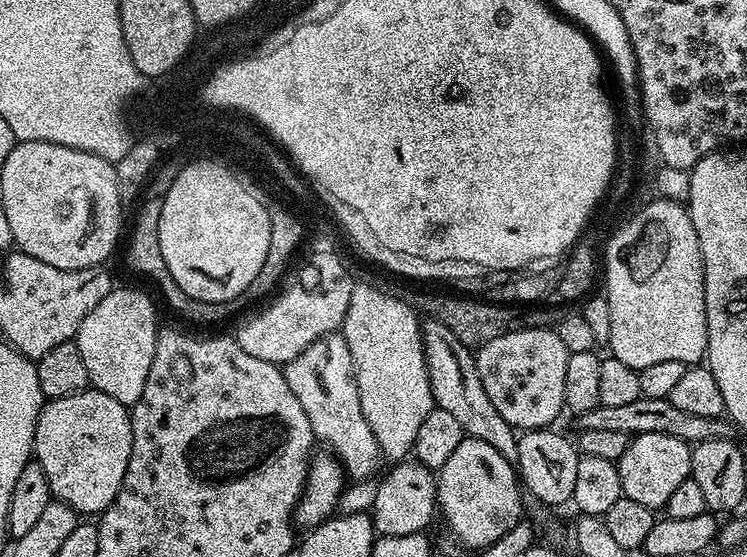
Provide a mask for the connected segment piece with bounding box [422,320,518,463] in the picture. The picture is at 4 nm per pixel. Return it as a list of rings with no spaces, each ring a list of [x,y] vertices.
[[[430,321],[422,332],[422,352],[429,388],[433,403],[442,410],[447,410],[461,422],[469,436],[474,436],[493,443],[496,449],[511,461],[518,460],[518,436],[514,434],[509,419],[494,406],[486,388],[482,384],[480,371],[477,370],[477,357],[469,345],[457,336],[445,321]]]

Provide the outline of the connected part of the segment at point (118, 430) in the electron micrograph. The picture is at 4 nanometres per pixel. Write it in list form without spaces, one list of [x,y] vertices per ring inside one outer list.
[[[91,390],[59,401],[53,408],[44,417],[38,439],[38,452],[48,467],[52,487],[81,506],[99,506],[114,490],[128,457],[132,441],[129,409]]]

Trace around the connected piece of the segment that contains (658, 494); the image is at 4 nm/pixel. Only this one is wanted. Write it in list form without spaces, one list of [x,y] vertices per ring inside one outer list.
[[[648,434],[629,457],[622,461],[624,466],[624,495],[631,501],[643,505],[656,518],[667,517],[674,506],[674,498],[687,484],[694,480],[694,448],[680,434]]]

